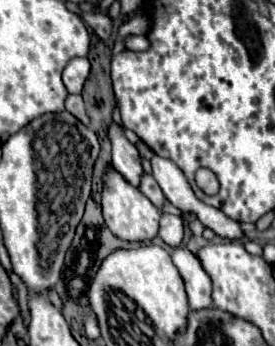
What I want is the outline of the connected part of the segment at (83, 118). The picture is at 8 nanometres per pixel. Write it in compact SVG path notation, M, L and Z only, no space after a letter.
M67 95L67 99L65 99L65 109L71 113L71 115L75 115L81 123L89 123L89 117L85 115L85 105L83 105L83 99L81 99L81 95Z

